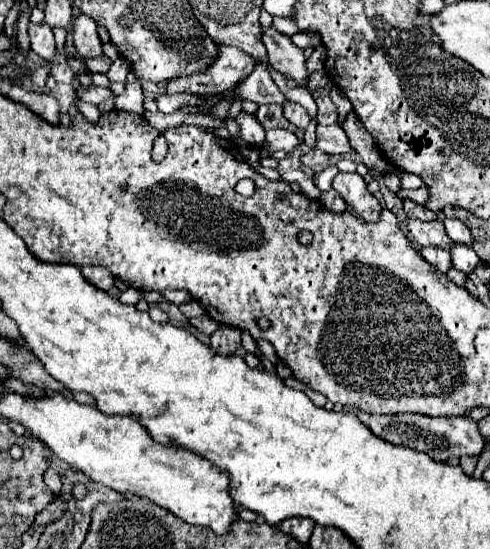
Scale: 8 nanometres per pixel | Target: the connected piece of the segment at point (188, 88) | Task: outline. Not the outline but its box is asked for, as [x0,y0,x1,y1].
[165,45,255,95]

